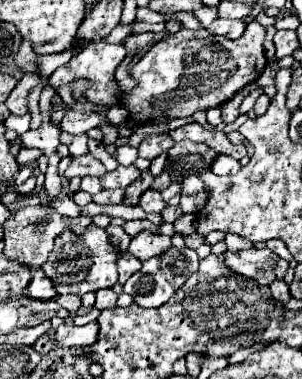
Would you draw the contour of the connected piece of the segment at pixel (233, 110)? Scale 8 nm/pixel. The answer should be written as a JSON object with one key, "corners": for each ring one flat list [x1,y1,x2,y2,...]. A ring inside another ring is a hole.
{"corners":[[250,83,246,89,238,91,238,95,234,95,226,105,222,105,222,121,224,121,224,123,232,123,232,121,236,121,236,119,240,117,240,103,242,103,244,97,250,95,256,87,258,87,256,83]]}

